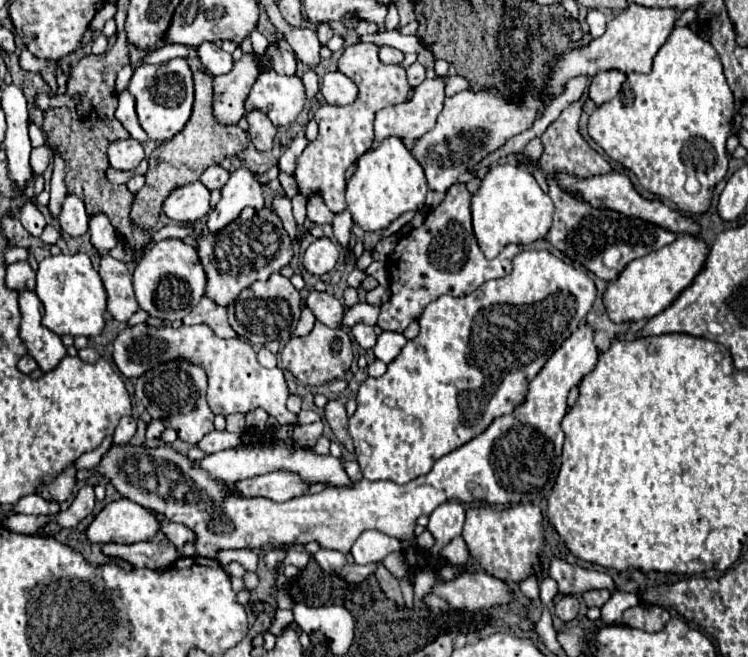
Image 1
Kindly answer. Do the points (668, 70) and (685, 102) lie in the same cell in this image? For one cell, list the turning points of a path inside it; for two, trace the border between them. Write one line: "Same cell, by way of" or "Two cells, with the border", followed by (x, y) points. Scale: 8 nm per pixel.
Same cell, by way of (676, 86)

